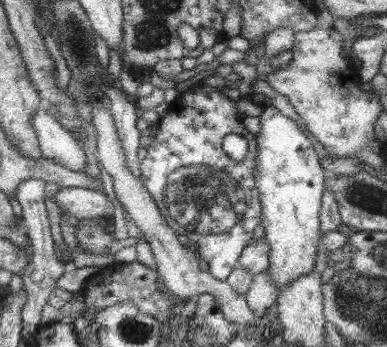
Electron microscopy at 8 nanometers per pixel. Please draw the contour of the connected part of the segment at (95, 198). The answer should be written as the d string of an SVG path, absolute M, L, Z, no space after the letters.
M82 187L61 188L55 194L55 203L76 221L111 219L115 209L102 190Z

